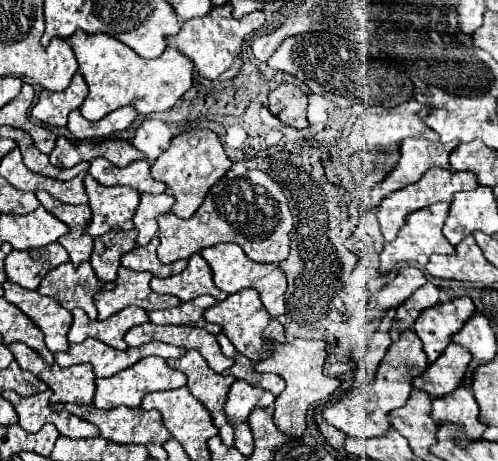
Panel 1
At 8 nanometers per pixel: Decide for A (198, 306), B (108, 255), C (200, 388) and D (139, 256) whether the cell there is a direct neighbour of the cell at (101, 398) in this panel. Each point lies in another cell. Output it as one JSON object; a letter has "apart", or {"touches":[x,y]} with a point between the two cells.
{"A":"apart","B":"apart","C":{"touches":[177,370]},"D":"apart"}

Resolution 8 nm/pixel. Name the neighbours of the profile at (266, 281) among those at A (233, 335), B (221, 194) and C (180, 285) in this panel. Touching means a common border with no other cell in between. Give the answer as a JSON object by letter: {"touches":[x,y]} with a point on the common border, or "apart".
{"A":{"touches":[259,298]},"B":{"touches":[242,250]},"C":{"touches":[211,274]}}

